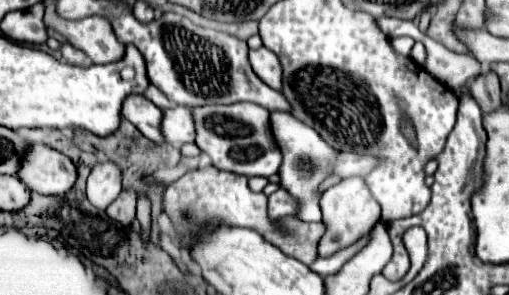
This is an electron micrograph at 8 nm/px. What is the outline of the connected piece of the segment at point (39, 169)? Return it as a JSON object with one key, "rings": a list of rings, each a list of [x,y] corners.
{"rings":[[[29,140],[29,154],[25,154],[17,176],[33,192],[65,194],[75,184],[77,170],[65,154]]]}

